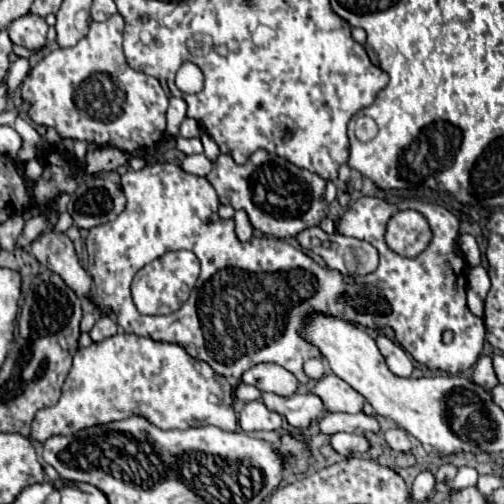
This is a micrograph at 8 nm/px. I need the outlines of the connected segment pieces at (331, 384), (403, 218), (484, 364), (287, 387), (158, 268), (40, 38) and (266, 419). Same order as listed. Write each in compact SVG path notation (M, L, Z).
M330 374L328 378L320 378L312 388L312 394L316 394L324 402L328 412L354 414L354 412L360 412L364 404L364 398L334 374Z
M404 210L392 216L386 230L388 246L408 258L418 256L430 242L430 226L420 212Z
M480 356L476 366L474 366L474 374L472 374L472 380L476 384L480 384L482 388L486 390L492 390L496 384L498 384L498 378L494 374L494 368L492 368L492 358L490 356Z
M256 364L242 374L242 382L278 396L292 396L298 388L296 376L278 364Z
M178 250L178 252L166 252L158 260L152 260L142 268L132 282L146 282L146 284L132 284L132 300L134 304L164 304L164 314L176 312L190 296L190 290L194 288L200 274L200 260L190 250Z
M26 14L16 18L10 26L10 40L18 46L26 46L30 50L40 50L46 44L46 30L48 24L44 22L42 16L34 16L34 14Z
M260 400L246 402L244 408L240 410L238 422L240 422L240 428L244 432L252 432L252 430L278 430L282 426L282 418L278 414L270 412Z

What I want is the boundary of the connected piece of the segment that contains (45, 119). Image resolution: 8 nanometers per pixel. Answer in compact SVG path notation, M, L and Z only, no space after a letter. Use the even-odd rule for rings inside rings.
M120 14L110 16L110 20L98 24L90 24L90 32L74 46L74 48L56 48L48 56L44 56L24 78L20 92L22 98L32 104L28 116L42 124L52 126L60 132L62 138L74 140L92 140L98 144L110 142L116 148L126 152L134 152L138 148L152 148L156 142L164 138L166 130L166 108L168 96L164 94L160 82L144 72L136 72L126 64L122 52L122 32L124 18Z

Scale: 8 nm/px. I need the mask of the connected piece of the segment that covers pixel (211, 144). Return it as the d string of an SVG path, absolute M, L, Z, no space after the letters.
M206 133L202 134L202 145L205 156L214 162L220 154L218 145L214 142L213 138L210 138Z

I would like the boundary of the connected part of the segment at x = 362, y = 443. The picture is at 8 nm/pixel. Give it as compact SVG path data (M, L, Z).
M336 432L336 434L330 436L330 446L340 456L350 456L350 454L356 454L356 452L366 452L368 450L368 440L362 434Z

